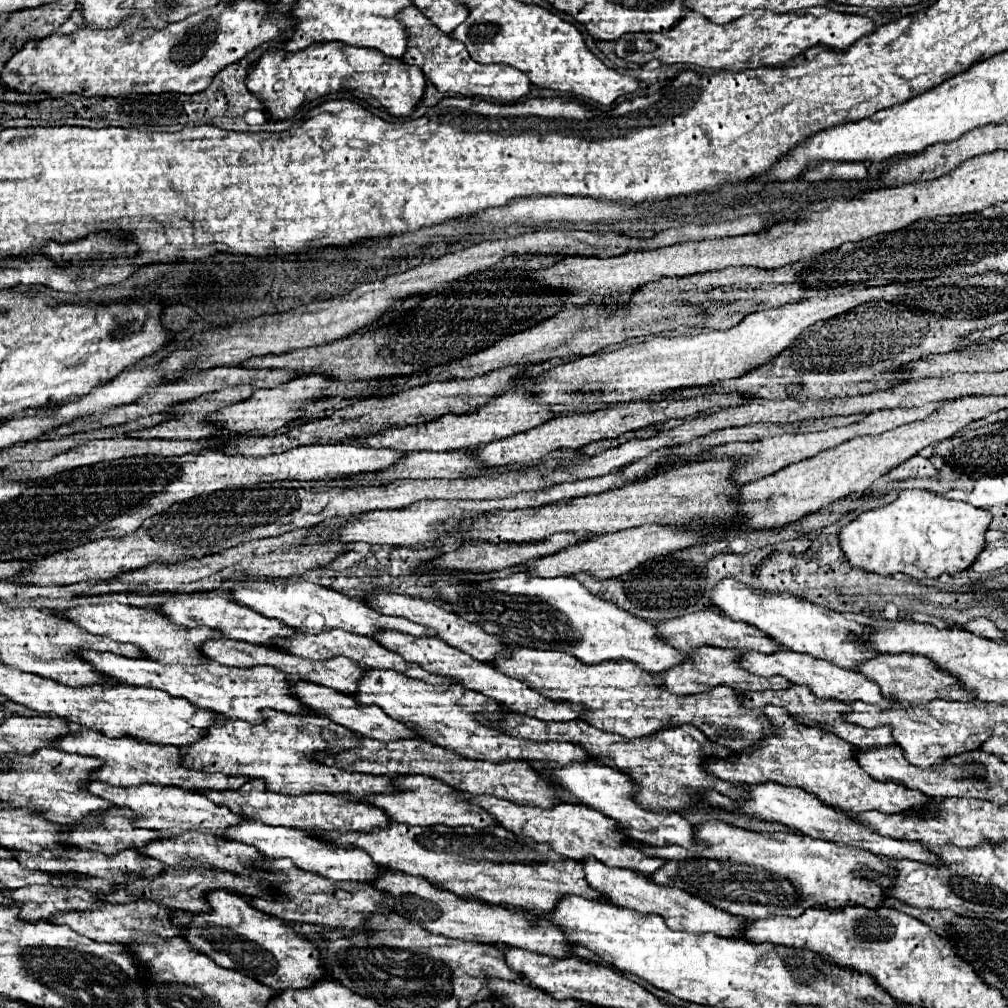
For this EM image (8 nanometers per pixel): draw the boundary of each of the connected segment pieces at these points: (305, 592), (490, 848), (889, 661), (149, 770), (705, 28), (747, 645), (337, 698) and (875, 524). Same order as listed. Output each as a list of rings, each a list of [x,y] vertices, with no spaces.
[[[250,580],[250,582],[236,582],[236,586],[238,588],[232,592],[236,602],[250,606],[252,610],[260,612],[266,618],[276,618],[276,620],[286,622],[288,626],[292,626],[300,632],[308,632],[308,634],[320,634],[324,630],[342,628],[346,632],[354,632],[360,636],[372,636],[382,630],[396,630],[396,632],[410,634],[416,638],[418,636],[424,636],[424,638],[436,636],[436,630],[432,630],[432,628],[424,628],[406,618],[380,614],[380,612],[372,610],[370,606],[366,606],[362,600],[350,598],[342,592],[336,592],[332,588],[318,586],[312,582],[288,582],[288,584],[276,582],[274,584],[270,580]]]
[[[392,824],[388,830],[374,830],[374,834],[320,834],[334,844],[352,844],[364,848],[376,864],[388,870],[398,870],[412,876],[428,878],[434,884],[446,886],[450,892],[484,902],[506,904],[524,910],[552,912],[566,896],[582,896],[586,900],[608,900],[598,890],[590,888],[584,878],[582,864],[556,854],[550,844],[538,844],[532,838],[512,834],[502,826],[476,830],[472,826],[406,826]]]
[[[880,654],[868,662],[864,662],[862,666],[858,666],[858,670],[868,676],[870,680],[874,680],[884,696],[894,698],[894,702],[898,704],[928,704],[936,698],[940,700],[958,700],[958,702],[972,702],[976,700],[974,694],[970,694],[954,674],[948,674],[944,670],[940,670],[938,666],[934,666],[934,662],[930,662],[928,658],[916,656],[916,654]]]
[[[82,728],[78,734],[56,740],[56,748],[64,752],[74,752],[82,756],[102,758],[106,766],[94,772],[94,780],[102,780],[112,786],[140,786],[140,784],[158,784],[158,786],[178,786],[188,790],[238,790],[250,778],[234,778],[224,774],[208,774],[200,770],[186,768],[182,764],[184,756],[176,746],[154,746],[148,742],[138,742],[134,738],[106,738],[104,734]]]
[[[824,6],[806,8],[790,14],[774,14],[766,10],[752,10],[750,14],[732,20],[730,24],[714,24],[700,14],[688,12],[680,18],[666,34],[654,32],[638,32],[624,34],[614,42],[614,54],[628,64],[644,66],[650,60],[660,60],[662,64],[698,64],[702,68],[714,70],[734,70],[740,72],[742,64],[752,64],[744,68],[760,68],[760,66],[778,66],[786,64],[794,56],[804,50],[822,44],[836,50],[846,50],[854,44],[854,40],[874,32],[874,22],[864,16],[840,14],[832,12]]]
[[[706,610],[706,612],[694,612],[694,614],[684,614],[680,618],[674,620],[666,620],[666,622],[658,622],[658,632],[662,634],[662,638],[666,642],[670,642],[676,650],[682,652],[692,652],[694,648],[700,646],[716,646],[716,648],[736,648],[736,650],[754,650],[754,652],[762,652],[762,654],[774,654],[778,650],[782,650],[778,646],[778,642],[774,642],[770,636],[766,636],[762,630],[748,626],[746,622],[734,622],[730,618],[726,618],[724,614],[716,612],[716,610]]]
[[[292,682],[292,690],[296,694],[296,698],[300,702],[304,702],[306,706],[310,706],[314,712],[328,716],[330,720],[334,720],[336,724],[342,724],[366,738],[374,738],[380,742],[392,742],[398,738],[420,738],[418,734],[414,734],[414,730],[410,730],[410,726],[398,722],[398,720],[390,720],[388,714],[384,714],[384,710],[378,710],[378,706],[366,706],[360,704],[356,698],[350,698],[348,694],[342,694],[338,690],[326,688],[326,686],[318,686],[312,682]]]
[[[904,490],[900,492],[896,502],[864,512],[852,524],[844,526],[844,530],[840,532],[840,546],[850,564],[868,572],[876,572],[882,576],[902,572],[910,578],[938,578],[942,574],[962,572],[974,564],[976,556],[986,548],[986,530],[990,522],[992,514],[988,510],[974,508],[968,502],[948,500],[926,490]]]

